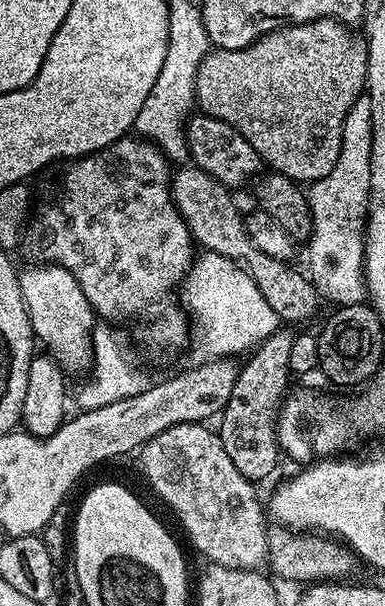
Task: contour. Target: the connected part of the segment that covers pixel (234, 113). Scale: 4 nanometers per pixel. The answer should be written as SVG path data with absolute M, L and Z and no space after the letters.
M313 20L303 24L288 24L284 28L277 28L275 32L270 32L267 36L261 36L259 40L253 40L247 48L240 50L224 50L223 48L214 48L210 50L198 68L194 84L194 100L197 107L205 115L214 116L218 120L228 122L237 130L245 140L250 143L252 150L261 158L263 165L269 166L273 171L284 174L289 180L299 182L313 182L324 178L332 166L336 166L336 158L340 158L342 131L345 126L345 116L349 108L356 102L358 96L363 95L366 86L366 50L367 41L357 36L353 27L344 25L338 20Z

